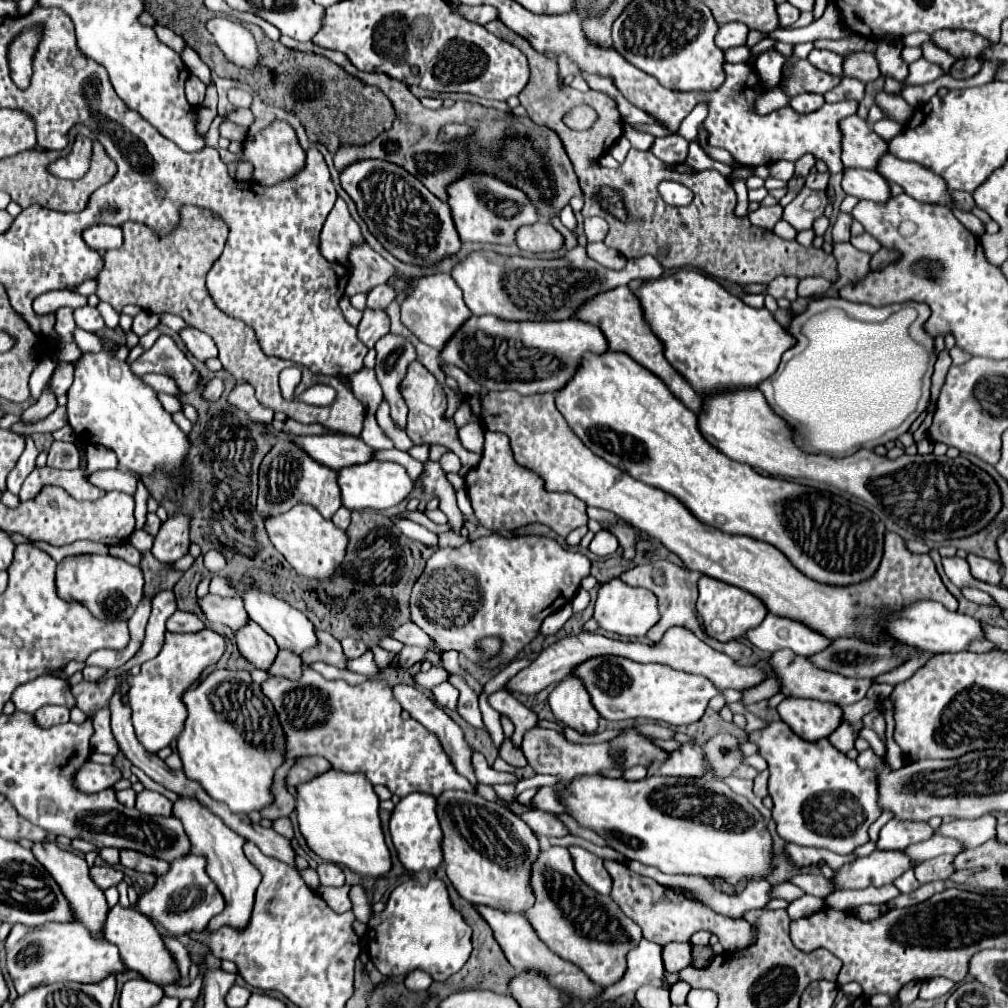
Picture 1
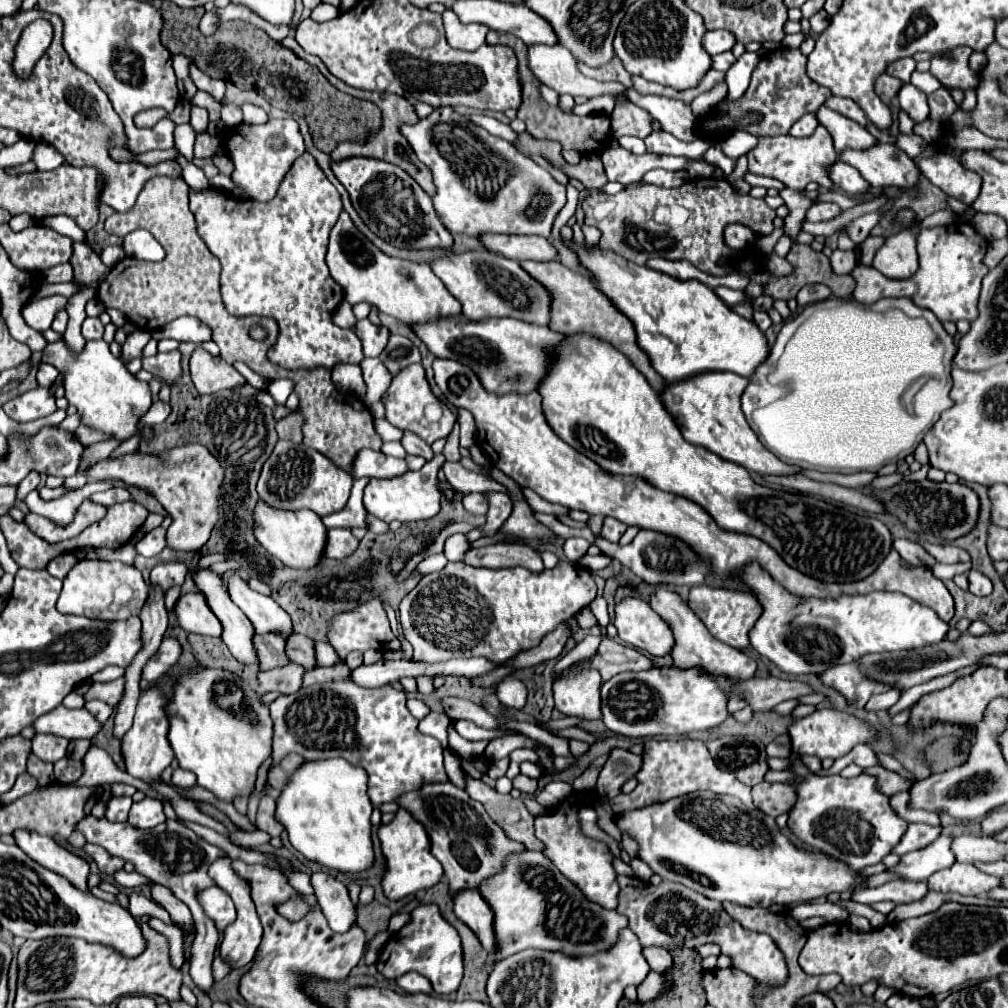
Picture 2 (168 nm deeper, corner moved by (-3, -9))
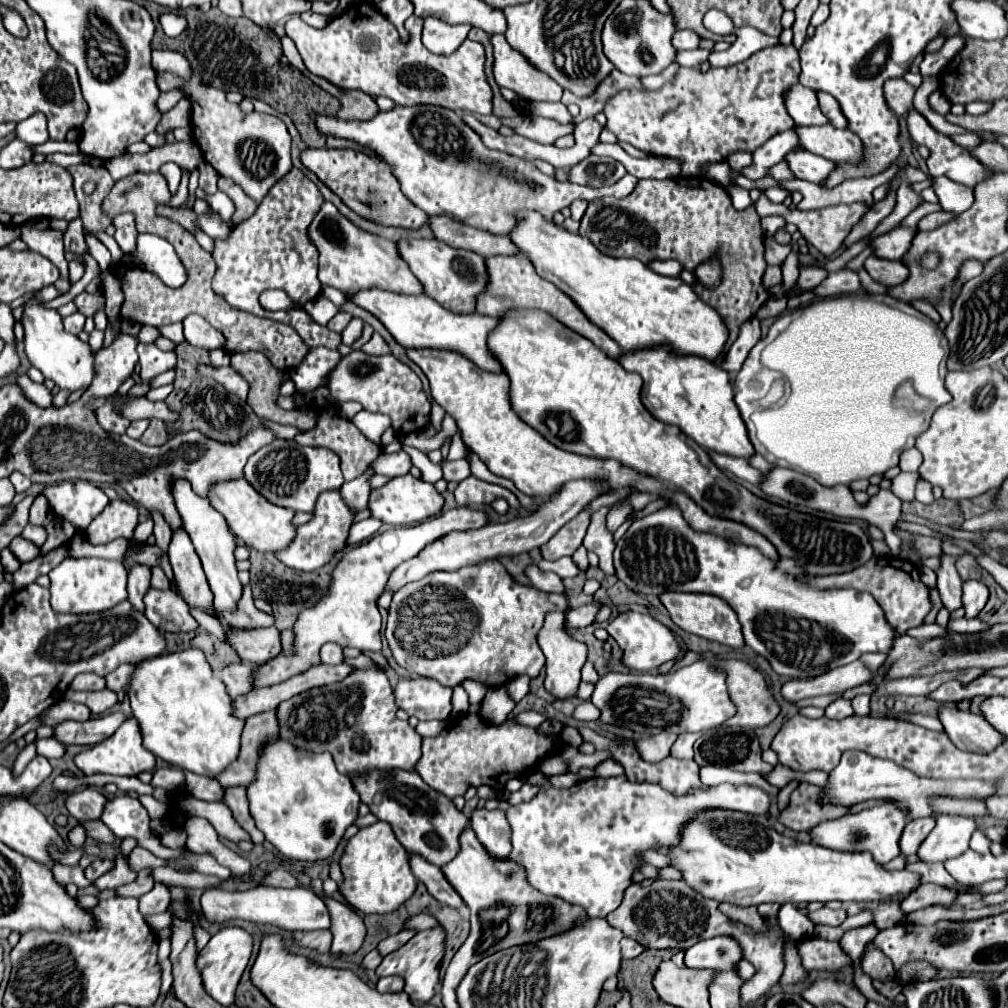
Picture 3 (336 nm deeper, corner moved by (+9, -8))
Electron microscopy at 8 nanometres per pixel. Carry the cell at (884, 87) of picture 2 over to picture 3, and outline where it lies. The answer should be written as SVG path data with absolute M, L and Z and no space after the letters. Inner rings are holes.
M900 78L900 80L888 80L884 92L886 92L886 102L890 110L896 112L896 116L906 118L908 112L914 108L916 88Z

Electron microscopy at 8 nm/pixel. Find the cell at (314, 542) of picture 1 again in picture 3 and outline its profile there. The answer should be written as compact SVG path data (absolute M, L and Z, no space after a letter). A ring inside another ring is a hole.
M244 476L236 480L214 482L208 492L208 500L226 518L230 530L252 550L276 552L276 550L286 548L286 544L294 540L294 526L290 524L290 520L294 518L294 510L270 504L254 488L250 488Z

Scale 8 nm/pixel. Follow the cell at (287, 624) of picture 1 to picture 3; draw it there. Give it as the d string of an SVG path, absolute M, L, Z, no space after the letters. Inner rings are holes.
M174 478L170 482L170 488L172 488L172 496L174 496L174 504L178 508L178 514L182 518L182 528L188 532L188 536L196 548L196 554L200 556L208 586L214 594L216 610L218 612L234 610L234 604L238 602L238 596L242 592L242 584L238 580L238 570L236 570L236 558L234 558L234 550L236 550L234 534L230 532L224 516L218 510L214 510L206 498L192 492L190 484L184 478Z

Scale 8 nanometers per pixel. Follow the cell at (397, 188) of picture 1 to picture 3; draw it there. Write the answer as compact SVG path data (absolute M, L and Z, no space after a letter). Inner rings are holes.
M306 148L300 154L302 164L318 176L340 200L352 208L356 214L374 220L384 226L402 226L402 228L420 228L426 224L428 216L410 204L410 200L402 194L398 180L394 174L376 158L366 156L360 150L352 148Z

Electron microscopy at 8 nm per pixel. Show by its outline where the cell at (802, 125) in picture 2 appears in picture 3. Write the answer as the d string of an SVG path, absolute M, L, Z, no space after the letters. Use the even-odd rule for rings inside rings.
M794 128L786 130L778 136L772 136L762 148L758 148L754 152L754 164L746 170L742 170L742 174L750 180L760 180L768 176L768 170L772 166L776 166L778 162L784 160L786 152L794 150L798 146L798 138L794 136Z

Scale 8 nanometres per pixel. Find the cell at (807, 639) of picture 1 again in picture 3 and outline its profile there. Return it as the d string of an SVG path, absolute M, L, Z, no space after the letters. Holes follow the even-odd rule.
M668 506L668 508L660 508L644 518L638 518L634 520L634 524L626 530L626 534L618 540L616 544L616 550L614 550L614 568L616 568L616 576L618 580L622 580L630 590L638 592L638 594L656 594L660 596L662 592L704 592L704 594L714 594L714 596L720 596L726 604L730 604L730 608L736 612L738 616L738 622L742 624L742 634L744 634L744 640L746 644L760 656L764 656L772 670L780 676L786 676L786 678L816 678L824 672L830 672L834 668L840 668L840 666L846 666L854 660L858 660L862 654L866 652L890 652L892 648L892 642L896 638L896 632L892 630L892 626L886 622L884 618L884 612L882 608L878 608L878 602L866 594L866 592L858 592L858 590L820 590L820 588L814 588L810 584L806 584L806 580L802 580L802 576L806 576L806 572L802 572L802 568L794 562L794 560L788 560L788 558L780 558L780 560L770 560L766 558L762 552L758 552L758 548L754 546L746 546L746 544L736 544L732 540L724 540L716 534L706 534L706 532L696 532L690 528L690 524L684 520L682 512L674 506Z

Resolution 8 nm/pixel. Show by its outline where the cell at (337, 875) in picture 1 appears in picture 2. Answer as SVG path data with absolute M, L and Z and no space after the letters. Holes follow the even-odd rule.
M326 871L312 873L312 887L318 903L328 919L330 929L344 933L356 921L356 909L350 903L348 887Z

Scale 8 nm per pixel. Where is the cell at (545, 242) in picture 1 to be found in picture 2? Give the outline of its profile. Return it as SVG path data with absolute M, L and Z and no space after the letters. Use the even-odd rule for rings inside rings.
M486 235L482 243L492 253L502 253L508 259L532 259L532 261L550 261L556 259L556 247L538 235Z

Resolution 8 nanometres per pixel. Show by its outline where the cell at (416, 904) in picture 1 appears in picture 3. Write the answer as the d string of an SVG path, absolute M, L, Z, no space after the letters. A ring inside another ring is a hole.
M422 930L408 944L388 954L382 964L376 968L378 976L400 976L404 978L404 992L412 1002L428 1002L434 996L434 990L440 982L440 960L444 956L444 930Z

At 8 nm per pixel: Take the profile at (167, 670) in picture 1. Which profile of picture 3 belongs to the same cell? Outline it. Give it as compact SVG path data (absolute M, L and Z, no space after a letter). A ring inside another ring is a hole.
M128 718L126 724L122 724L122 728L118 728L118 734L110 736L110 740L104 740L84 752L80 752L74 758L74 764L78 766L78 770L84 776L92 776L92 774L112 774L112 776L138 776L144 770L152 770L156 764L156 758L146 752L146 748L142 746L142 734L138 732L138 724Z

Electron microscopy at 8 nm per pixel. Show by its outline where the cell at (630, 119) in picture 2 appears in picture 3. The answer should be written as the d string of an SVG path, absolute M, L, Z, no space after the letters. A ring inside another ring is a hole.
M776 44L776 46L770 46L770 48L764 48L756 54L752 54L748 60L744 62L738 62L738 64L732 64L732 66L724 66L724 68L708 68L708 70L700 70L700 68L680 68L676 72L676 76L664 84L660 90L622 90L618 92L616 96L612 96L606 106L604 106L604 114L608 118L608 124L606 128L610 132L616 134L618 140L622 142L628 142L632 144L634 148L638 150L644 150L644 152L652 152L652 154L658 154L658 156L666 156L666 158L676 158L682 162L682 176L684 178L690 178L690 176L700 176L702 168L704 166L710 166L710 164L716 164L716 162L724 162L730 154L734 152L754 152L756 148L760 148L766 140L770 140L772 136L784 132L784 130L790 130L794 126L794 120L790 120L788 112L786 112L786 106L782 104L782 92L786 88L790 88L790 84L798 84L798 76L800 76L800 58L798 58L798 52L794 50L794 46L782 46L782 44Z

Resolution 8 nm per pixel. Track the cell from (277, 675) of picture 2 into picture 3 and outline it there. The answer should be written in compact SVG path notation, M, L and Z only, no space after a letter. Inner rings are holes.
M228 664L222 670L222 682L226 686L226 692L234 698L234 696L242 696L246 694L250 688L250 680L252 680L252 666L250 664Z

